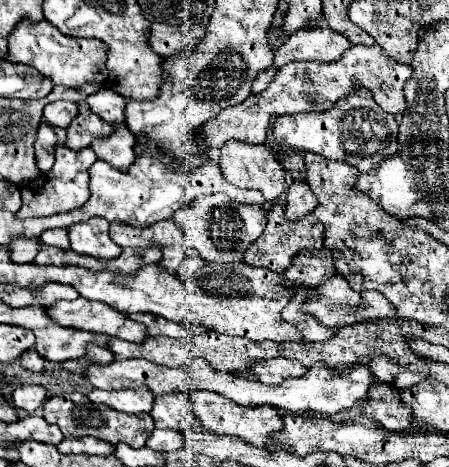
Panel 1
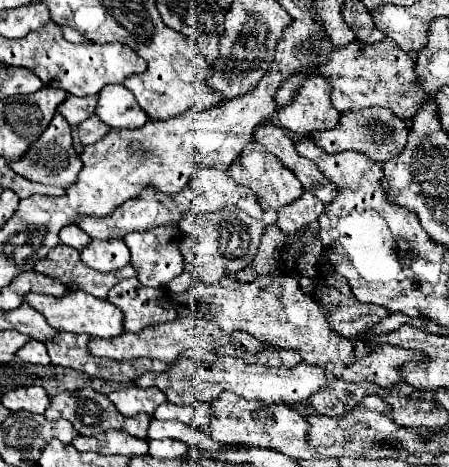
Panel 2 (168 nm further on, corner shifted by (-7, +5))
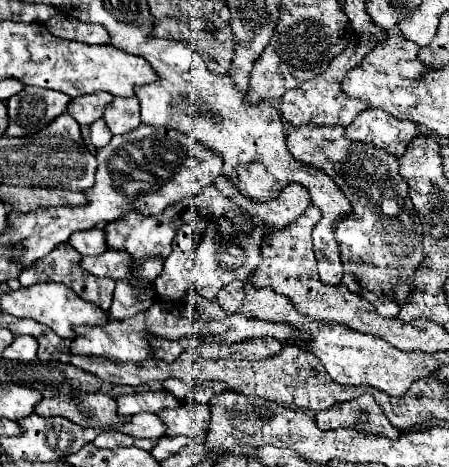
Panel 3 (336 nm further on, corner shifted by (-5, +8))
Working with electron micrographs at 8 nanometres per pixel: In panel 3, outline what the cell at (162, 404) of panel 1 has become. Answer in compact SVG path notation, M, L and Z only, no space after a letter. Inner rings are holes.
M209 403L189 404L179 408L165 408L159 412L159 418L167 424L167 434L183 434L187 438L197 438L207 432L211 422Z

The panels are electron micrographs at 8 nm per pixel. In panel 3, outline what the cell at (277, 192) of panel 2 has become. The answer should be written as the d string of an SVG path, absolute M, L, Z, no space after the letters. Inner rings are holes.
M217 176L215 186L225 196L229 196L237 206L243 208L241 214L227 214L239 226L239 230L249 230L251 226L261 226L261 224L263 224L263 234L269 234L277 228L281 230L289 226L297 216L301 216L303 210L311 204L309 192L301 184L287 184L279 192L279 198L269 202L255 202L241 196L241 192L237 192L237 188L233 188L233 184L225 180L225 176Z

